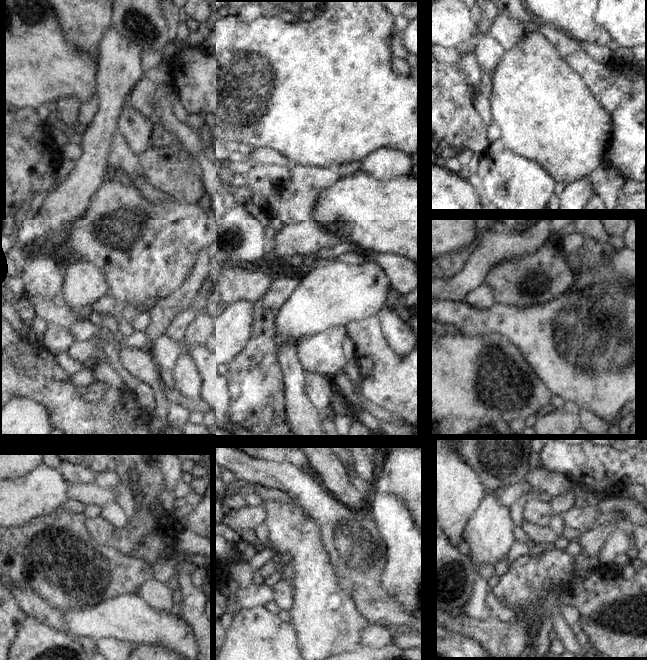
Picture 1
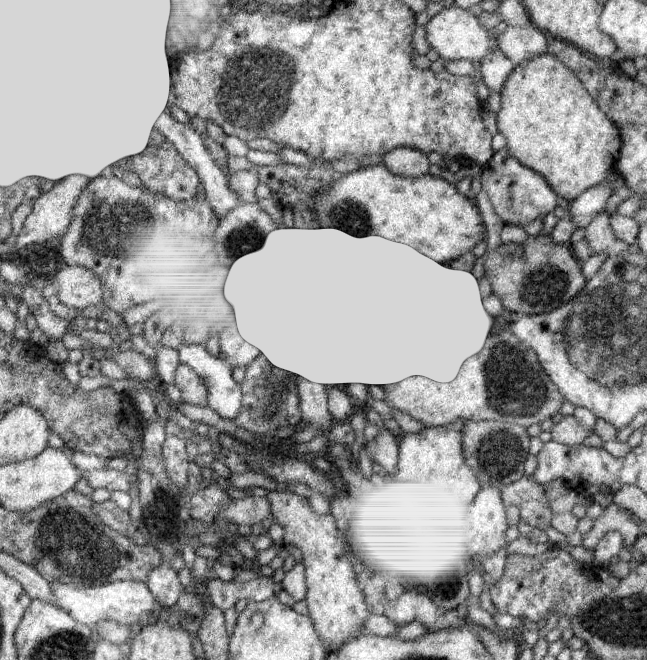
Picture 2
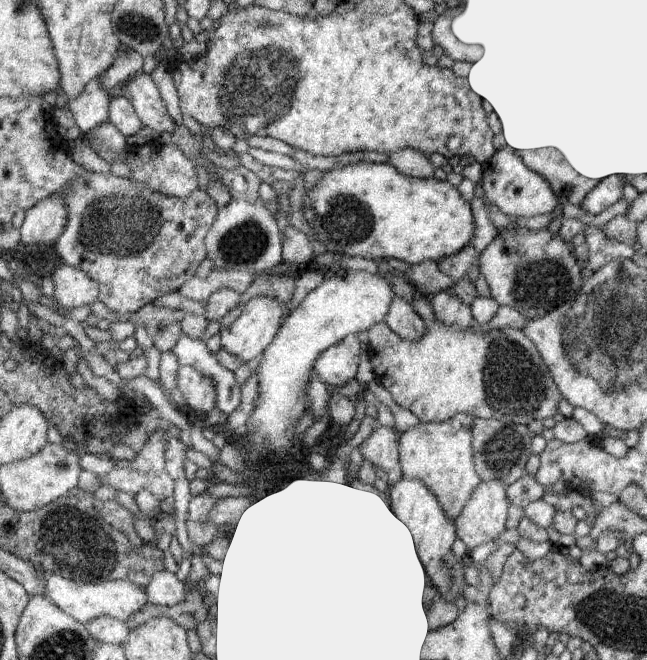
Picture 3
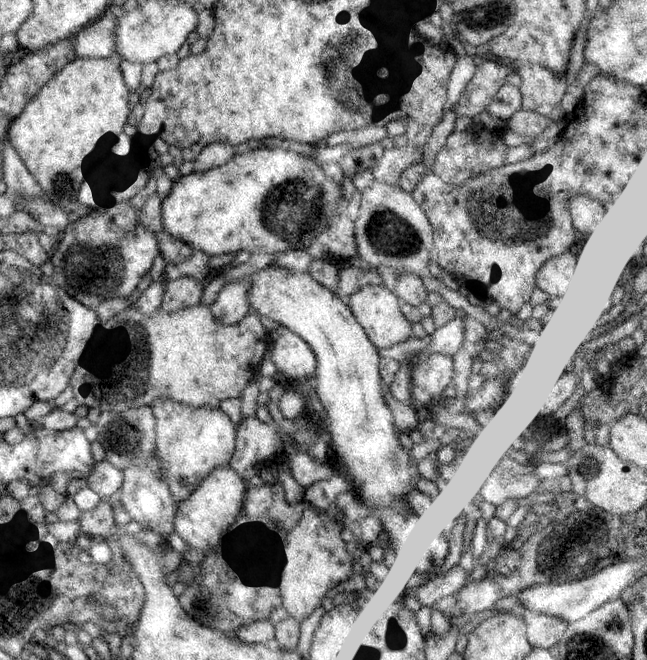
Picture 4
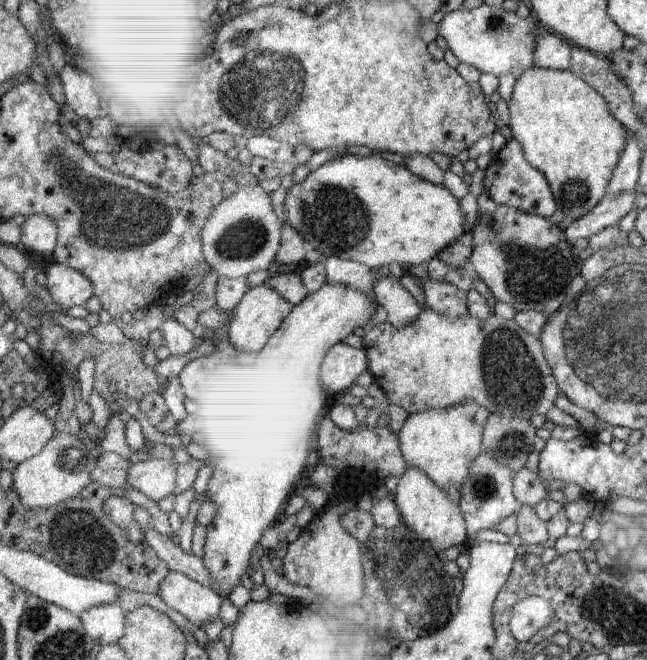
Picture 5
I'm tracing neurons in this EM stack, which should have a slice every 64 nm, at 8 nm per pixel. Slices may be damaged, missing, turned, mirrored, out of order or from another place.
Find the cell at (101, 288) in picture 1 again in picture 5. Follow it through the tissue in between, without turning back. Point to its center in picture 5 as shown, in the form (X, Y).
(68, 288)

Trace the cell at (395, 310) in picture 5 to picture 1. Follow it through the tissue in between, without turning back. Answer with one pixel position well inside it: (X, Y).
(402, 340)

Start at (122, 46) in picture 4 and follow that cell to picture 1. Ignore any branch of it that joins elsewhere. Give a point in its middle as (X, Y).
(444, 22)

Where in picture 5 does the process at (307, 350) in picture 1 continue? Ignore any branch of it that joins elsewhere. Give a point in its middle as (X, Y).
(342, 365)

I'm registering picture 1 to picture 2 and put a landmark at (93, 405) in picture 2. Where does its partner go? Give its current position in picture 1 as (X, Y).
(94, 398)

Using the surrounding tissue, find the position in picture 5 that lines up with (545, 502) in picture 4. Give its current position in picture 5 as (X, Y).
(109, 497)

